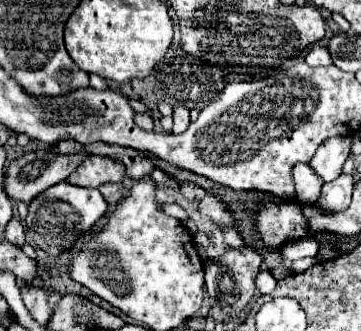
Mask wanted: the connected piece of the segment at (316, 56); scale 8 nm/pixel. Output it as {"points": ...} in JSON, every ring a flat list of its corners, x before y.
{"points":[[312,47,310,53,306,55,306,63,308,65,332,65,332,57,328,55,328,49,326,47]]}

